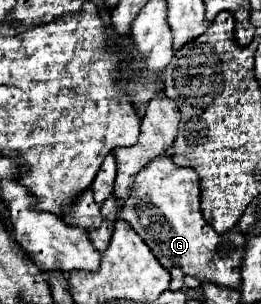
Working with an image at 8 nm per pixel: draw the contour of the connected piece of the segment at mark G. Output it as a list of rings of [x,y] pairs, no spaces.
[[[162,154],[160,158],[154,158],[136,174],[130,196],[124,200],[118,218],[126,220],[136,234],[148,244],[148,248],[154,252],[158,262],[164,268],[180,266],[184,274],[196,276],[202,282],[214,282],[218,286],[238,288],[240,286],[240,266],[242,266],[242,252],[244,252],[244,236],[240,232],[226,232],[222,236],[216,234],[216,230],[204,220],[200,210],[200,180],[198,174],[190,166],[176,166],[170,154]]]

